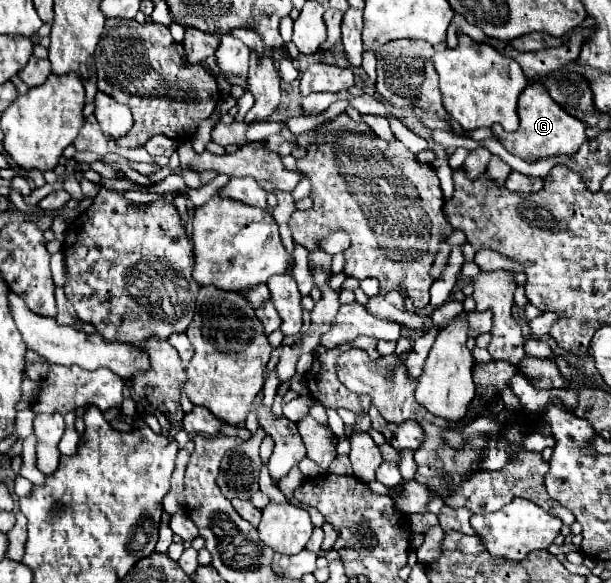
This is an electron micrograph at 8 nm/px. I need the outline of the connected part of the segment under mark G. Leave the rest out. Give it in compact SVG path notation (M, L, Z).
M530 83L518 101L518 115L520 115L520 129L508 133L504 129L494 129L498 141L516 157L524 161L532 161L536 157L550 157L550 155L574 155L580 145L588 139L586 125L566 113L546 91L542 83Z

